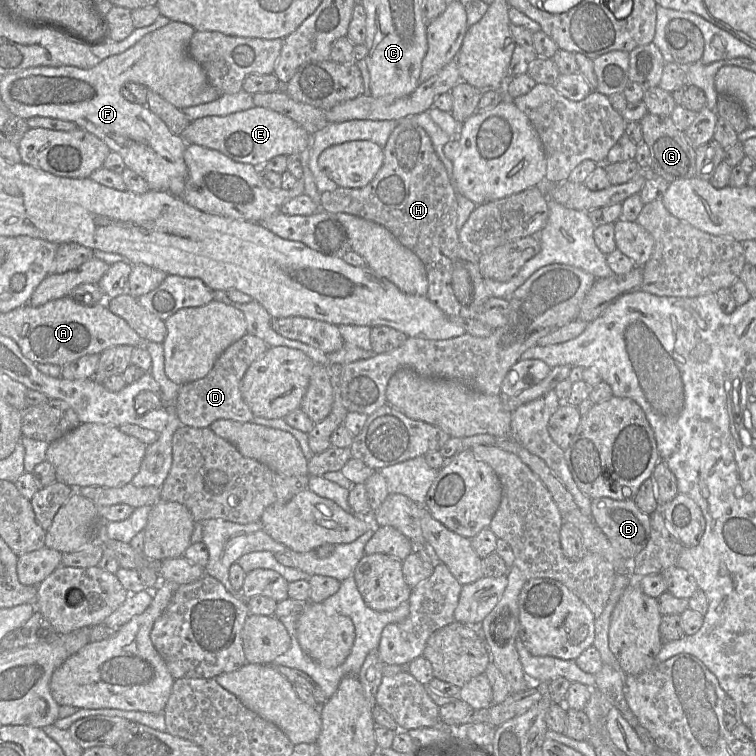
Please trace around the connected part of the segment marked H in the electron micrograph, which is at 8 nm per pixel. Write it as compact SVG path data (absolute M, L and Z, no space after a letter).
M404 118L401 120L396 120L398 123L391 132L385 147L384 151L384 161L383 165L374 177L374 179L362 188L342 188L338 187L334 191L326 191L321 193L321 205L320 208L323 211L327 211L330 213L347 213L360 218L363 218L368 221L372 221L379 225L385 227L388 231L390 231L393 236L401 243L403 246L411 250L415 253L420 260L423 262L428 279L428 299L433 302L436 306L438 306L441 310L444 311L446 315L457 315L465 318L477 319L479 314L479 309L483 306L483 304L492 296L487 292L484 285L484 277L482 276L479 270L479 257L471 252L468 252L463 245L459 241L459 231L457 230L457 220L458 220L458 202L456 199L454 188L452 187L447 171L437 156L430 137L426 133L426 131L421 128L419 125L415 124L410 118Z

